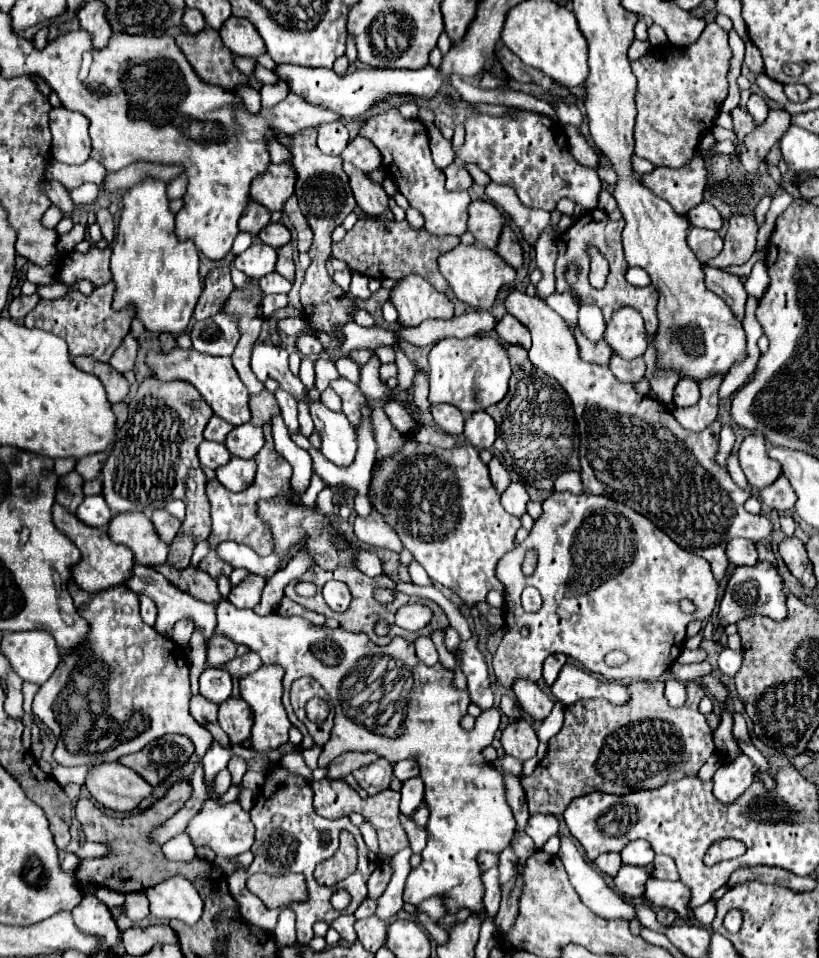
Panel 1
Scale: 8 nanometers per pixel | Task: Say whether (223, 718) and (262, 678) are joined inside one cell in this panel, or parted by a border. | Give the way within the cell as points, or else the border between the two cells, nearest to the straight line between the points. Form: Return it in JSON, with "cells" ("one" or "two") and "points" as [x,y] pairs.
{"cells":"two","points":[[241,697],[249,704],[249,707],[252,707],[253,726],[251,729],[250,739]]}

